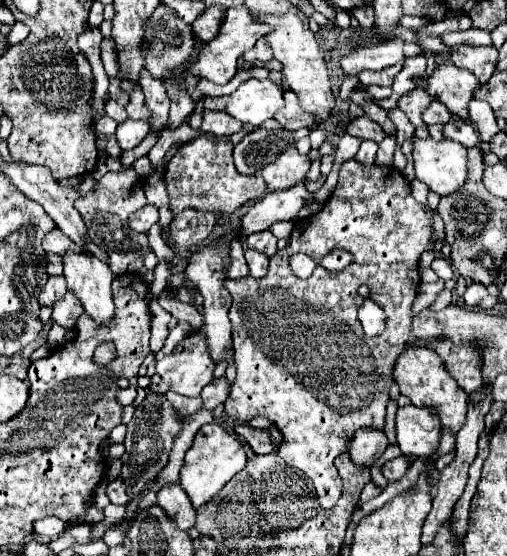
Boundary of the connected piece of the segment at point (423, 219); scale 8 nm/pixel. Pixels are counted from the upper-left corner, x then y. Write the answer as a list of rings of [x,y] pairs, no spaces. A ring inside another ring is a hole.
[[[350,159],[342,163],[338,185],[322,209],[294,223],[288,247],[270,259],[268,273],[262,279],[244,277],[224,281],[224,287],[228,287],[232,295],[230,321],[236,361],[236,381],[226,399],[226,413],[242,423],[248,423],[258,415],[268,417],[284,437],[278,455],[314,481],[322,509],[332,509],[342,493],[342,479],[334,467],[334,459],[348,451],[354,433],[362,427],[384,429],[392,365],[408,339],[412,339],[410,309],[420,285],[418,261],[428,249],[430,237],[432,215],[426,205],[420,205],[412,197],[410,183],[396,167],[362,165]],[[338,247],[354,255],[354,263],[344,271],[332,273],[318,265],[308,279],[300,279],[292,273],[288,263],[290,255],[306,253],[318,263],[326,253]],[[362,283],[370,287],[370,299],[374,299],[386,313],[388,329],[376,337],[366,337],[358,321],[358,307],[364,303],[364,297],[360,297],[356,289]]]

